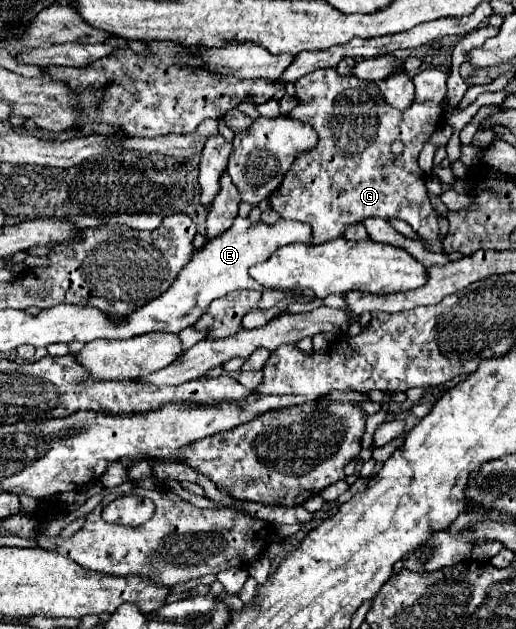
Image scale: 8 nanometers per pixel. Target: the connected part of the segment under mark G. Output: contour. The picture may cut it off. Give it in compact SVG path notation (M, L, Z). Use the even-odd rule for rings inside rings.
M317 69L309 75L303 75L295 81L295 99L297 107L289 113L289 117L311 125L319 141L311 153L301 153L289 173L285 175L283 187L269 199L271 207L283 219L295 219L309 223L313 227L313 243L325 243L331 239L341 237L347 225L361 223L365 217L399 217L409 223L423 241L435 241L439 237L439 223L437 213L433 211L427 189L425 189L425 175L417 165L417 155L423 145L429 141L433 131L445 117L445 93L447 93L447 77L449 73L443 69L423 69L413 77L415 85L415 99L409 109L399 111L393 109L383 97L381 91L373 81L363 81L353 75L341 77L335 69ZM401 141L405 145L403 155L391 155L391 143Z

